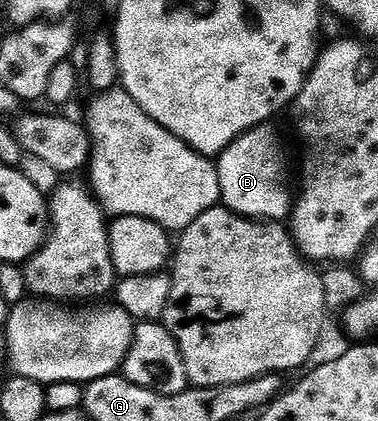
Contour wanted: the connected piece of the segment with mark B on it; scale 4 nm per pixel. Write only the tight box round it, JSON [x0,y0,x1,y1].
[217,124,293,223]

